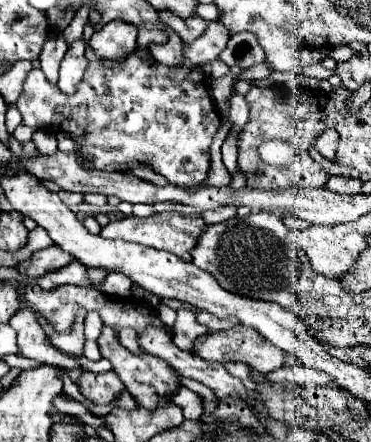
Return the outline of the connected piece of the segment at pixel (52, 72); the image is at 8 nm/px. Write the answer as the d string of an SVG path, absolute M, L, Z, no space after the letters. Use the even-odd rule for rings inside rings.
M56 33L46 41L42 55L40 55L40 63L42 63L40 69L44 71L44 75L50 83L58 81L58 67L60 67L60 61L64 59L66 51L68 51L68 45L66 45L62 33Z

